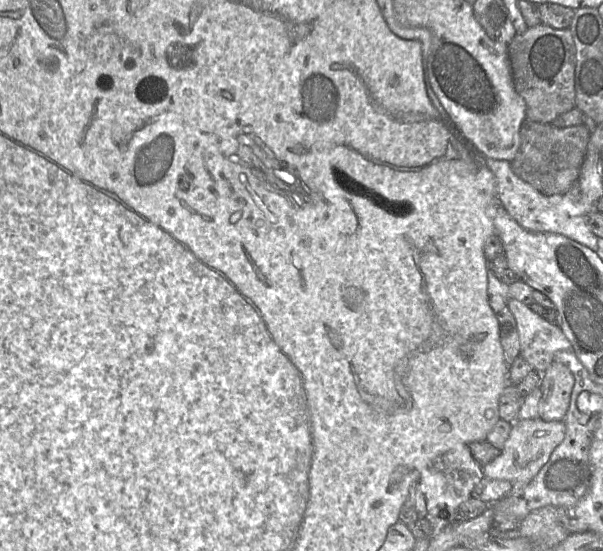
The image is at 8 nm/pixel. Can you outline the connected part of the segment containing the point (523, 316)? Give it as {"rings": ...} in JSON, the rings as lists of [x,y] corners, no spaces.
{"rings":[[[508,298],[507,304],[517,324],[519,355],[534,371],[543,375],[554,361],[556,352],[573,349],[571,342],[559,326],[549,323],[516,299]]]}

